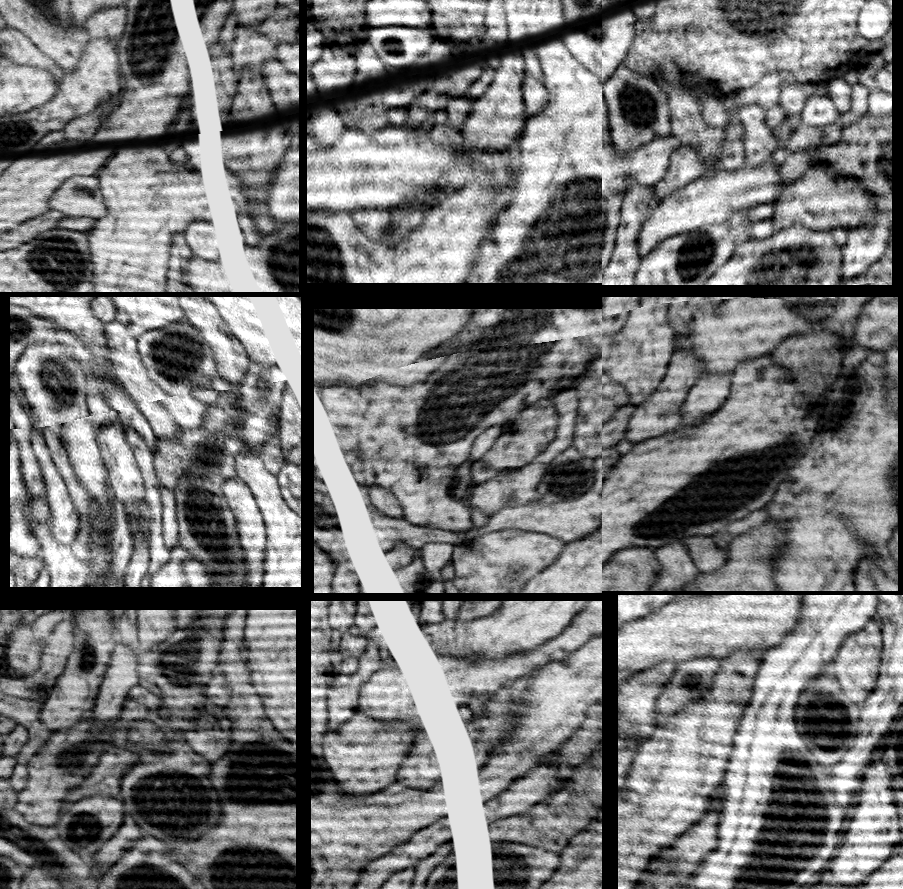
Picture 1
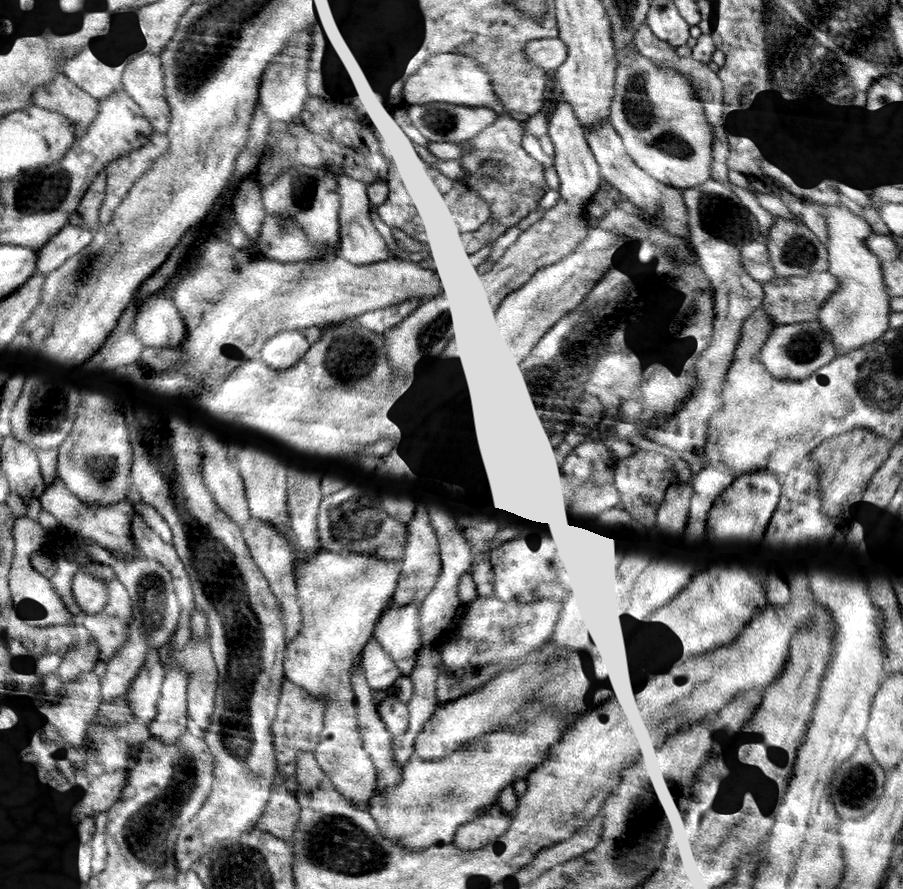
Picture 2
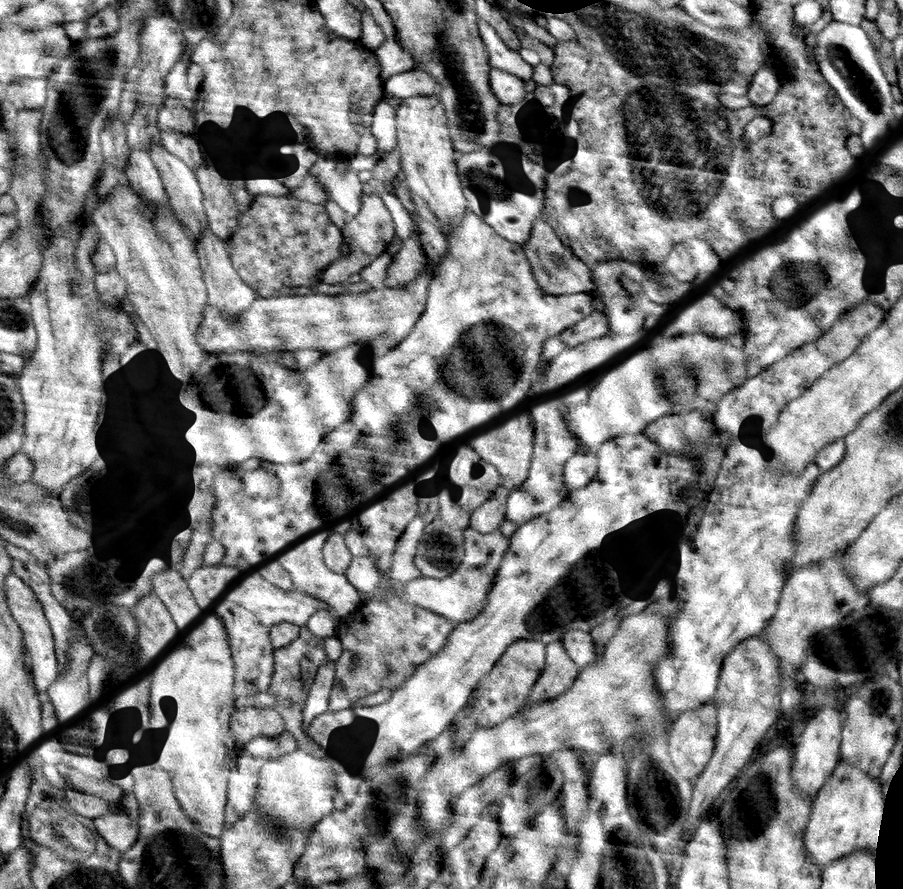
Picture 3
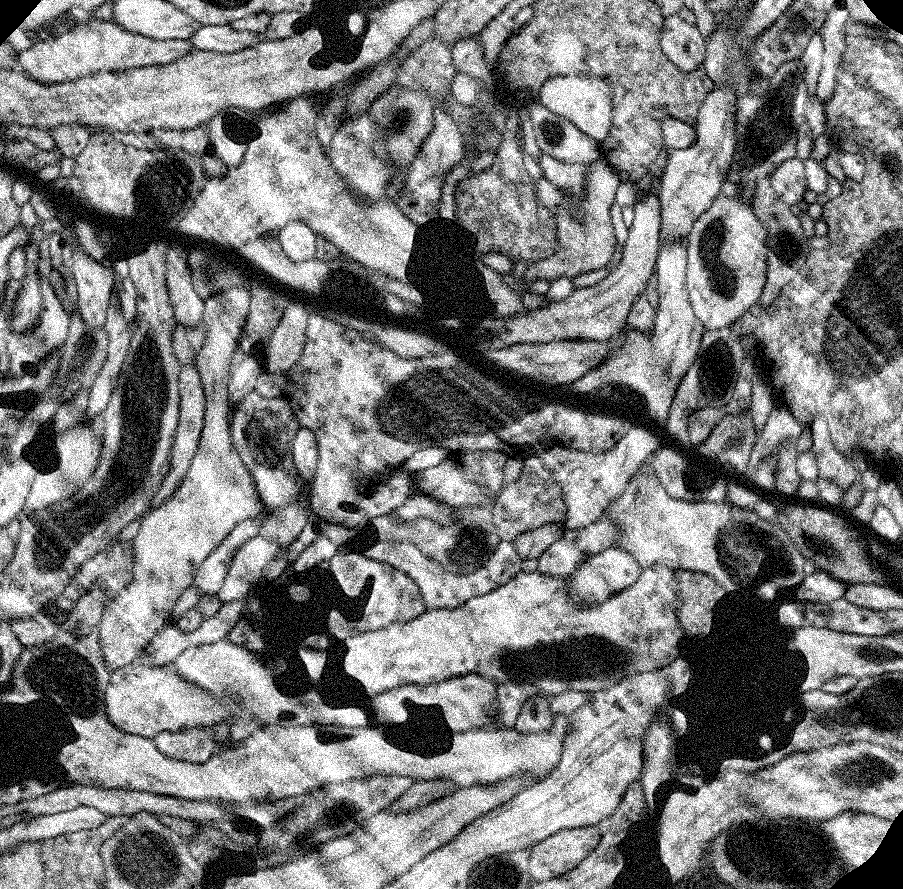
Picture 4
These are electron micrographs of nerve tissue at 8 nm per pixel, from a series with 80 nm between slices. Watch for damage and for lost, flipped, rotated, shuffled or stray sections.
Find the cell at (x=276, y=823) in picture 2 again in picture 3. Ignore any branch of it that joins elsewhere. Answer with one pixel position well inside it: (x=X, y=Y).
(x=118, y=830)

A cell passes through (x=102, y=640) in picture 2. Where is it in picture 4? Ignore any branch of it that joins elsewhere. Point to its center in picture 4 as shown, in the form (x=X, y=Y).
(x=52, y=333)

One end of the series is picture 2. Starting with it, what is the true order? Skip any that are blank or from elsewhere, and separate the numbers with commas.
2, 4, 1, 3

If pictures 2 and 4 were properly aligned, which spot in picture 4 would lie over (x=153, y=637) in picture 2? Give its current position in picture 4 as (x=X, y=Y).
(x=52, y=401)

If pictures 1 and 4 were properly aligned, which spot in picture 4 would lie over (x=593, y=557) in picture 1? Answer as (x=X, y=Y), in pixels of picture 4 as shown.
(x=441, y=640)

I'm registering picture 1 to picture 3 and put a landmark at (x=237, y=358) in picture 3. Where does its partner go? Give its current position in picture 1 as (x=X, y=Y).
(x=325, y=223)

